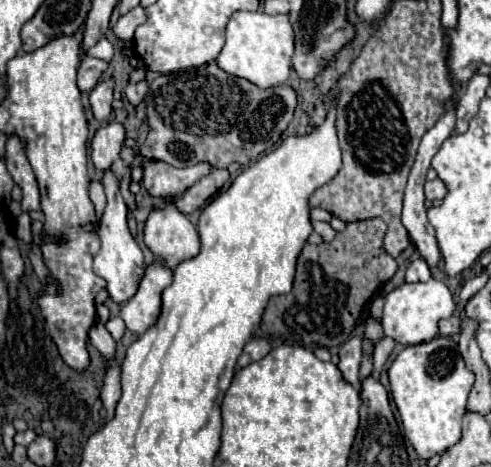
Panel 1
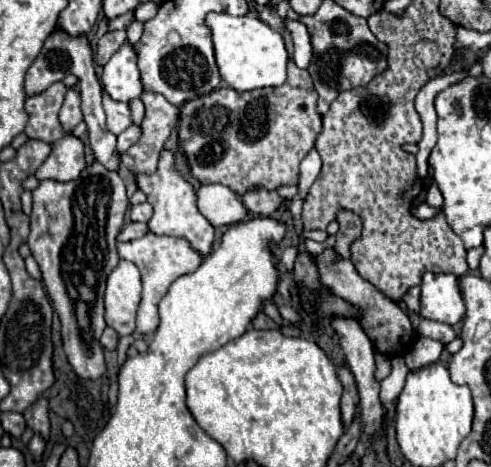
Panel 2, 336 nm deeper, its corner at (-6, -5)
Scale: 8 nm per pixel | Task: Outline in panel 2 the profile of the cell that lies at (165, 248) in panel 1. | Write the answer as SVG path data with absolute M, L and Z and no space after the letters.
M163 150L159 158L159 168L153 174L137 174L137 184L139 188L147 194L147 202L153 206L153 218L149 220L149 230L153 234L165 234L165 236L175 236L175 238L185 238L201 256L207 256L213 244L215 230L207 222L203 214L199 214L195 206L195 190L189 182L181 178L179 172L175 172L173 166L173 152Z

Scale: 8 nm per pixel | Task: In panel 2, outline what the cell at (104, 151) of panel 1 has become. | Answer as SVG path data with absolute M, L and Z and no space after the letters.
M103 96L103 108L107 114L107 130L111 130L115 136L119 136L125 128L131 126L131 112L129 112L127 104L115 102L115 100Z

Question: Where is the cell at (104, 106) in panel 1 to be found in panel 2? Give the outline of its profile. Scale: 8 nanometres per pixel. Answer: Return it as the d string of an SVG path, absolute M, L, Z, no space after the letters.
M125 42L103 66L103 74L101 74L103 90L117 102L129 102L133 98L139 98L143 92L143 84L135 60L137 56L133 46Z

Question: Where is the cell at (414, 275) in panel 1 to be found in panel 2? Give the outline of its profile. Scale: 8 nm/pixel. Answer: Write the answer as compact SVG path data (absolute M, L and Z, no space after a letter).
M419 286L409 288L409 290L407 290L407 294L403 296L403 300L405 300L405 304L407 304L407 308L409 308L409 310L417 312L417 310L419 310Z

